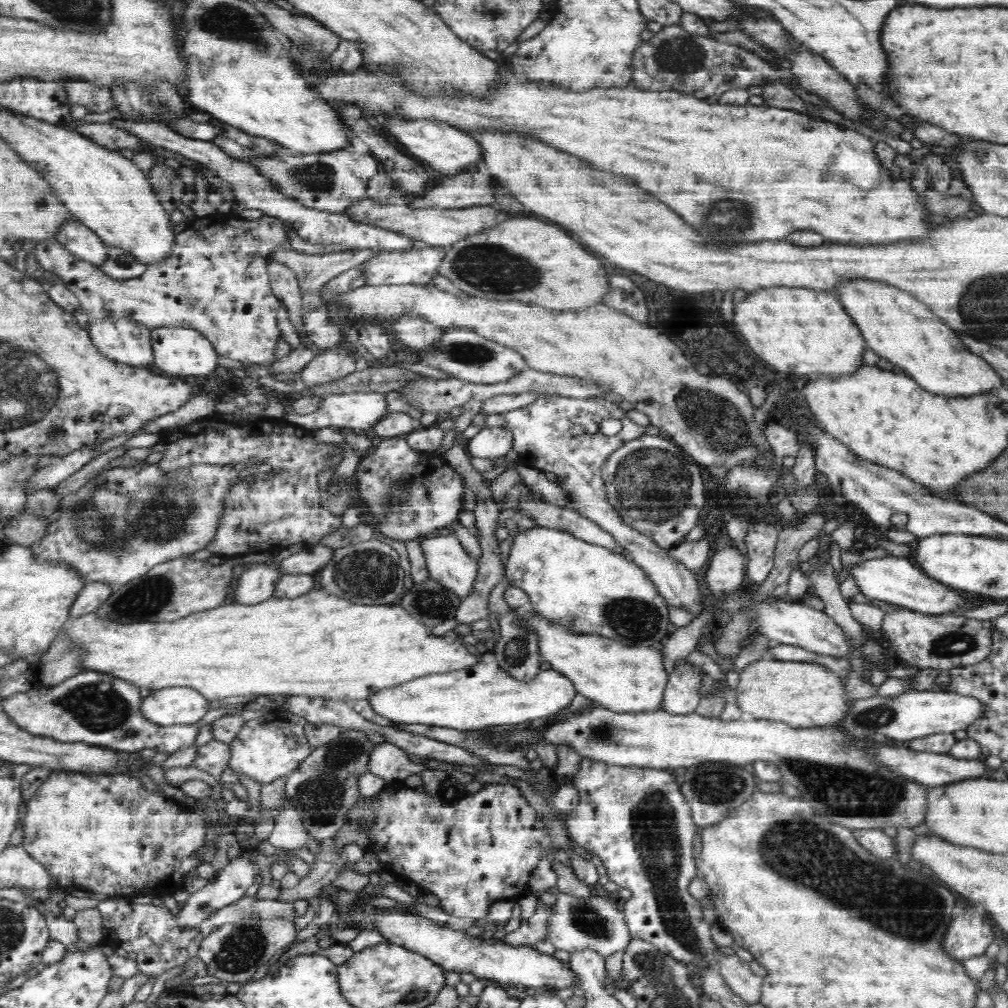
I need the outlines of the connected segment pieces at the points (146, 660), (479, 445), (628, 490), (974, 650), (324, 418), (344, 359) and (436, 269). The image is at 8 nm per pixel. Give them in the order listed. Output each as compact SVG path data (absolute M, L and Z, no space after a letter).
M325 588L312 589L306 594L288 598L276 595L275 593L266 600L256 602L256 604L242 604L241 602L232 601L230 603L220 605L219 607L204 610L202 612L194 612L188 614L186 618L180 618L176 622L120 622L117 618L102 618L97 610L80 614L80 616L71 617L71 622L68 628L61 629L60 635L66 637L66 651L74 653L80 670L96 670L96 672L104 672L122 679L126 682L134 684L138 688L149 688L152 691L164 690L166 687L188 686L200 691L206 699L210 701L218 701L228 699L235 695L285 695L285 696L324 696L333 700L344 702L356 702L359 700L371 700L374 696L380 694L382 690L390 690L394 687L402 686L414 680L415 678L425 677L427 674L447 673L453 670L465 669L471 666L480 664L482 660L476 654L471 654L466 649L464 643L461 642L461 635L455 632L447 632L442 636L435 636L431 632L431 627L420 623L416 618L404 610L400 604L380 605L380 606L364 606L362 604L354 604L348 600L344 600L328 592Z
M492 427L480 429L470 440L464 442L470 455L480 458L495 459L505 456L513 450L515 438L510 429L504 427Z
M644 435L636 440L627 442L621 449L613 452L608 460L602 465L601 468L602 478L605 481L605 493L606 493L606 501L612 505L612 508L618 511L618 515L620 515L620 519L626 523L626 525L630 526L634 530L638 531L640 534L646 536L646 538L654 541L661 549L669 548L679 545L686 540L686 535L688 532L694 528L696 522L698 522L699 512L704 506L704 482L702 481L702 477L700 476L700 465L697 464L694 460L692 460L687 452L679 447L672 439L667 436L656 436L656 435Z
M895 604L896 608L888 608L882 618L881 634L890 641L895 649L895 655L900 660L908 662L910 666L920 669L954 668L954 666L968 666L988 658L989 653L996 648L993 634L996 632L992 620L977 620L966 616L955 616L952 613L945 615L928 615L910 610L909 607Z
M353 392L350 394L327 395L323 399L322 406L313 413L299 417L287 417L286 422L307 429L310 433L318 428L332 427L335 429L352 428L352 430L372 430L384 420L391 412L388 399L384 392Z
M330 350L315 356L299 373L306 388L329 385L356 370L354 359L345 350Z
M432 247L386 251L364 263L369 284L433 284L442 278L440 266L450 248Z

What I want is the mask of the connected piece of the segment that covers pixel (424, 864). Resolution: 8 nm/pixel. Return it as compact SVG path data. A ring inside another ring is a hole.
M509 783L486 784L478 792L454 794L452 798L445 796L442 790L429 790L425 785L415 789L388 787L372 800L360 798L350 815L355 822L363 822L369 827L372 839L366 851L377 850L377 859L384 872L398 880L412 880L423 893L436 894L445 912L458 918L482 920L496 900L510 899L510 896L526 892L540 856L551 857L554 849L539 814L530 807L519 789Z

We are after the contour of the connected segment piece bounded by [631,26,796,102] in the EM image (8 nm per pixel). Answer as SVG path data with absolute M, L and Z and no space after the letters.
M681 26L663 27L659 33L642 43L632 54L634 84L646 90L680 90L708 102L718 102L726 90L749 85L762 85L765 80L780 79L782 83L796 83L786 68L776 69L758 55L742 47L721 43L686 32Z

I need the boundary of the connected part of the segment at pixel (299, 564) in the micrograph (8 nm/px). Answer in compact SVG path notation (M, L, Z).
M307 544L300 552L288 556L281 562L283 574L315 573L332 562L337 550L326 544Z

